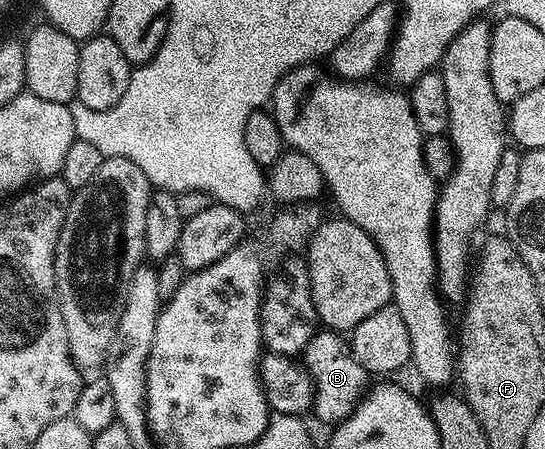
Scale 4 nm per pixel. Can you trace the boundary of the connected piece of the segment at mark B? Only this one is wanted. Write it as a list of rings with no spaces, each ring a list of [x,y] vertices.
[[[328,328],[318,329],[307,344],[303,367],[313,380],[312,413],[317,413],[318,420],[329,422],[328,424],[343,421],[357,407],[371,382],[371,376],[363,368],[363,364],[355,360],[348,341],[340,333]]]

